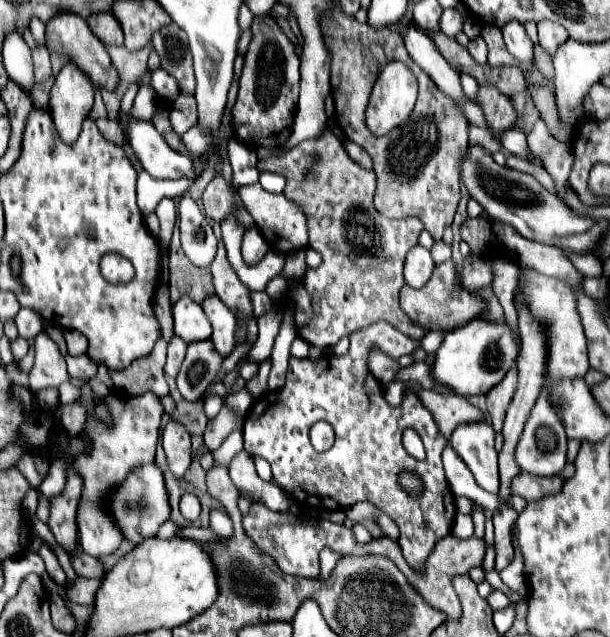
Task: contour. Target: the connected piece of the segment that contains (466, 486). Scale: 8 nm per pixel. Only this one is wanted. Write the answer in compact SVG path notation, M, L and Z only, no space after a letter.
M447 447L443 451L443 465L445 465L447 481L449 481L451 491L455 493L455 497L469 497L469 499L477 501L479 505L483 505L485 509L489 509L489 511L495 511L497 509L499 497L493 495L493 493L483 491L475 483L469 467L459 459L459 455L451 447Z

